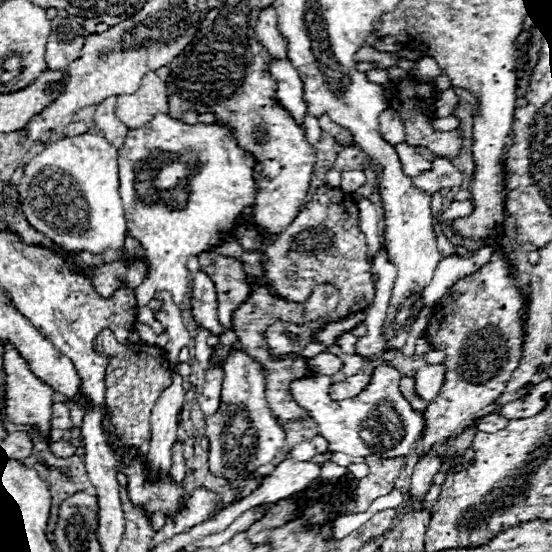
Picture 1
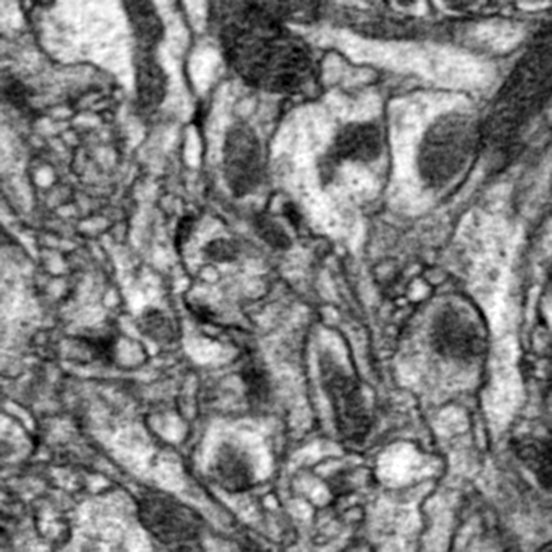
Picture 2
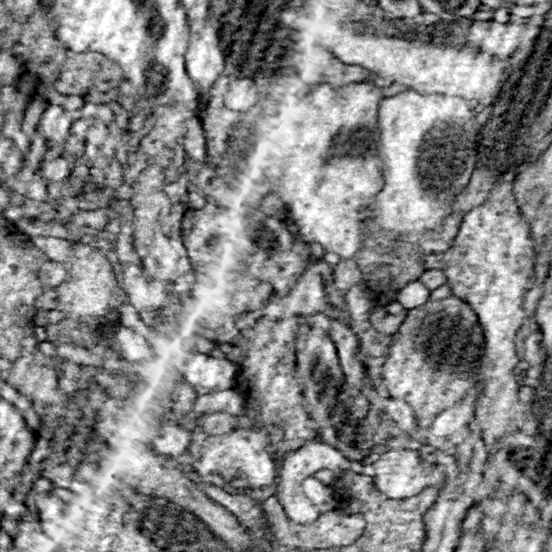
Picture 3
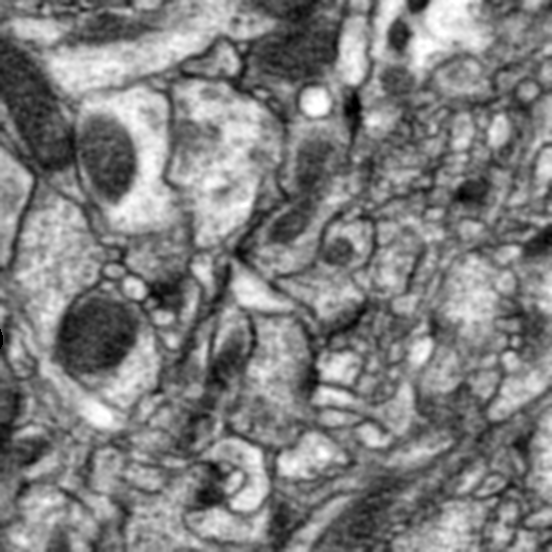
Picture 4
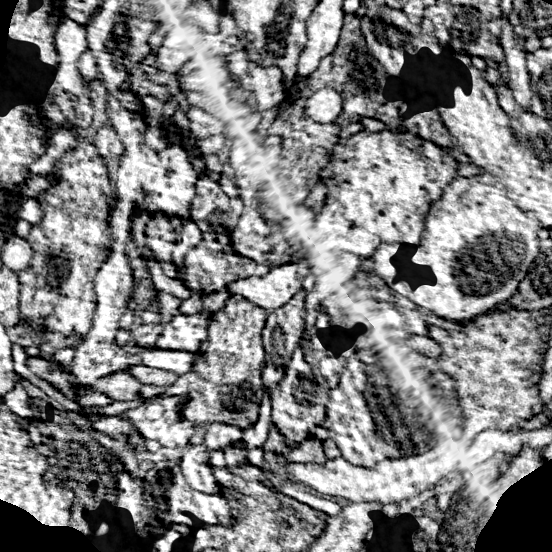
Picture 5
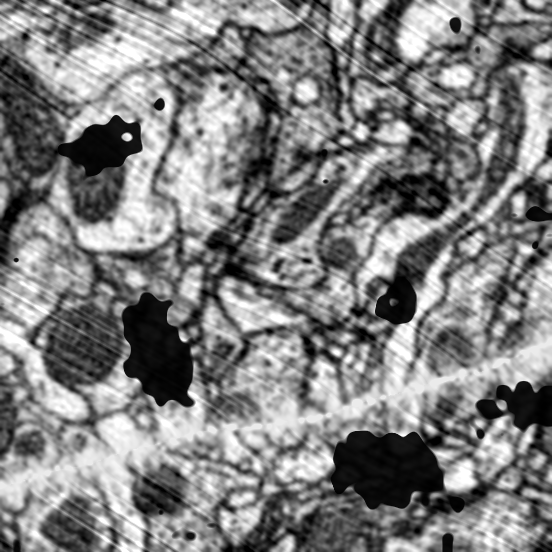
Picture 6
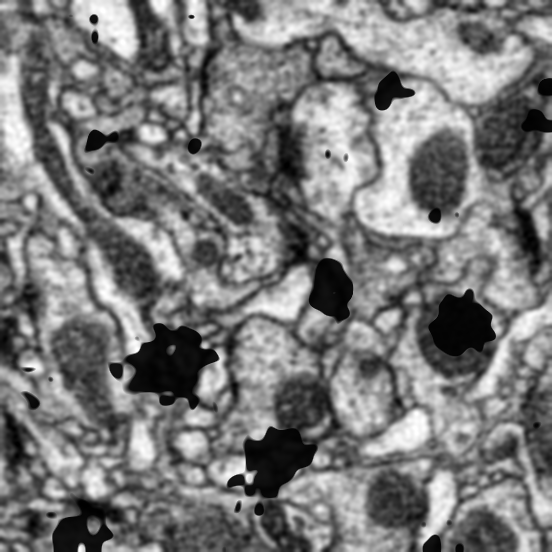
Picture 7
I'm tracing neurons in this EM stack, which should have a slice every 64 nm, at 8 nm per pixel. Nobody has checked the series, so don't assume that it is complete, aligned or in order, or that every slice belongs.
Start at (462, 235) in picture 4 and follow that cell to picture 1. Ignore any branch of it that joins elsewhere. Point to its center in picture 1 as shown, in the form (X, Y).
(415, 166)

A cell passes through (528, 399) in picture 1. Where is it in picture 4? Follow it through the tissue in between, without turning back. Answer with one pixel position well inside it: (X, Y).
(494, 484)

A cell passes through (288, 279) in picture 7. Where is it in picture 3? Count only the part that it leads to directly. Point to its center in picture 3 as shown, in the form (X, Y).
(308, 297)

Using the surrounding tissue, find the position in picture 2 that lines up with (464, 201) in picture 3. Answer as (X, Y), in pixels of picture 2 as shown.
(460, 200)

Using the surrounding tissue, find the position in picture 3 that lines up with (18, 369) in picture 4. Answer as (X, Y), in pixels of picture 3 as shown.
(529, 376)

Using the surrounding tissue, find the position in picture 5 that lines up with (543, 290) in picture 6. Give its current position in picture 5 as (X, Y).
(5, 149)

